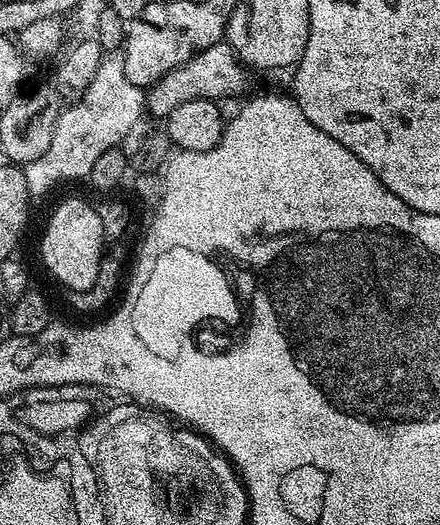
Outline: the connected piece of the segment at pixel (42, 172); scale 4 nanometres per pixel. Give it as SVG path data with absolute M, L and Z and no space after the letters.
M107 51L80 99L61 109L49 149L23 167L29 195L36 198L60 182L89 177L98 158L130 136L145 112L145 91L135 88L126 78L123 51Z

